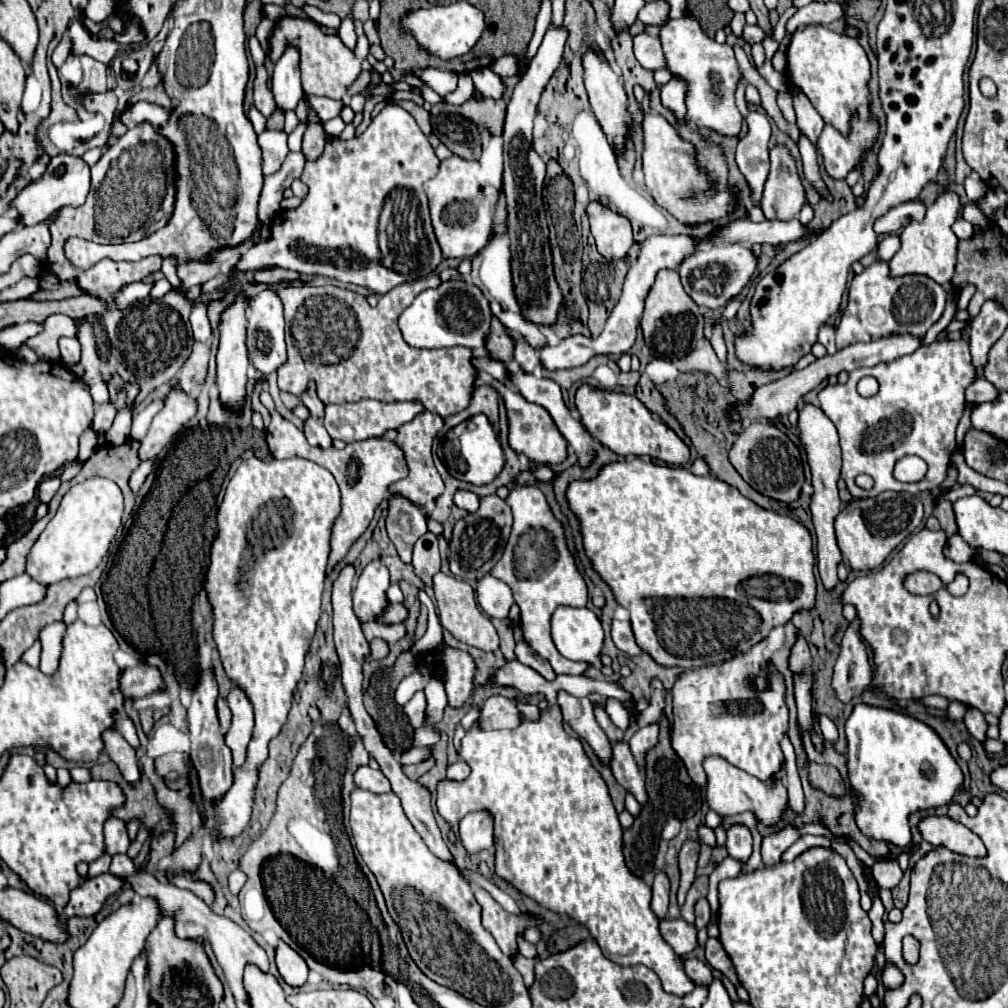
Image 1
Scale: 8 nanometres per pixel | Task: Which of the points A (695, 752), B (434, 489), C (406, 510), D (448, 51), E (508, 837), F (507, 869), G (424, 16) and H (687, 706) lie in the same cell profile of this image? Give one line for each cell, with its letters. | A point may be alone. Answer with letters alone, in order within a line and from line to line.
A H
B
C
D G
E F

